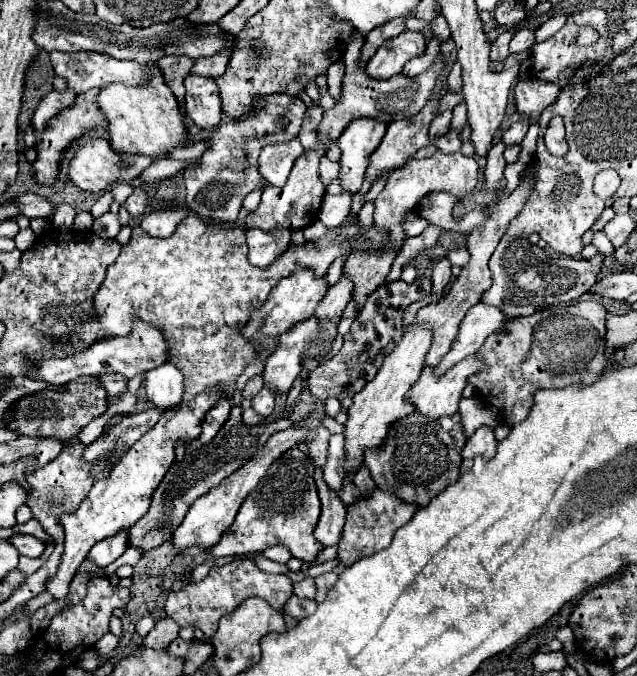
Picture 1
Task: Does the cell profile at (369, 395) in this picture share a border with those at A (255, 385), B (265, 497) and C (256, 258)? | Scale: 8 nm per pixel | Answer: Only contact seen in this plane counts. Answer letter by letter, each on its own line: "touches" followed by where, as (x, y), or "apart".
A: apart
B: apart
C: apart

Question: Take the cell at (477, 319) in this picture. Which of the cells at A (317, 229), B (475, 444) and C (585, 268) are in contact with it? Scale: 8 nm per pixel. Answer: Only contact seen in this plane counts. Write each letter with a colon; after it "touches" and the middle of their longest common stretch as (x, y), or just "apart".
A: apart
B: apart
C: touches (495, 307)

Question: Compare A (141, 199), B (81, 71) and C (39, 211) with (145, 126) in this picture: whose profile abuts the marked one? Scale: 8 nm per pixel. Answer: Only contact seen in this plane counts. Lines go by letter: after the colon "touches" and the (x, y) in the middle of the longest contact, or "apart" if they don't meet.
A: apart
B: touches (132, 85)
C: apart

